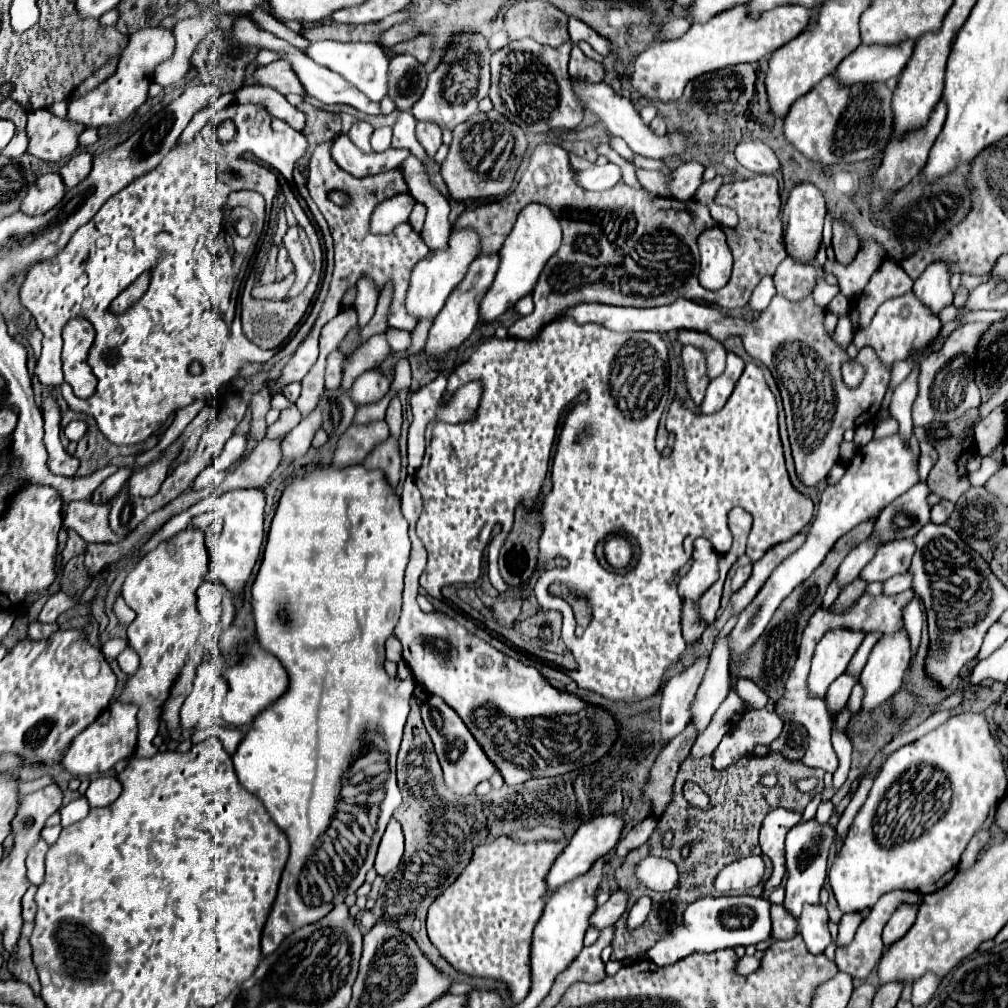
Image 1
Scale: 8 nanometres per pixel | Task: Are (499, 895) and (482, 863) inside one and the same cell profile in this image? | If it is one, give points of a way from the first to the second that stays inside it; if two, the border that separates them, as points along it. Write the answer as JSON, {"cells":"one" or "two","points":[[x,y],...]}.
{"cells":"one","points":[[496,882]]}

